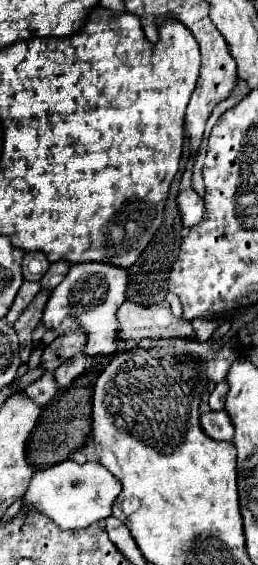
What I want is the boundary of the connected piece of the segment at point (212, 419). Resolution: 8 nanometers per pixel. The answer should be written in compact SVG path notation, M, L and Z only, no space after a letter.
M221 410L221 412L203 412L199 416L199 422L201 422L203 432L213 440L227 440L229 442L229 438L235 434L233 426L231 426L231 420L227 418L225 410Z

